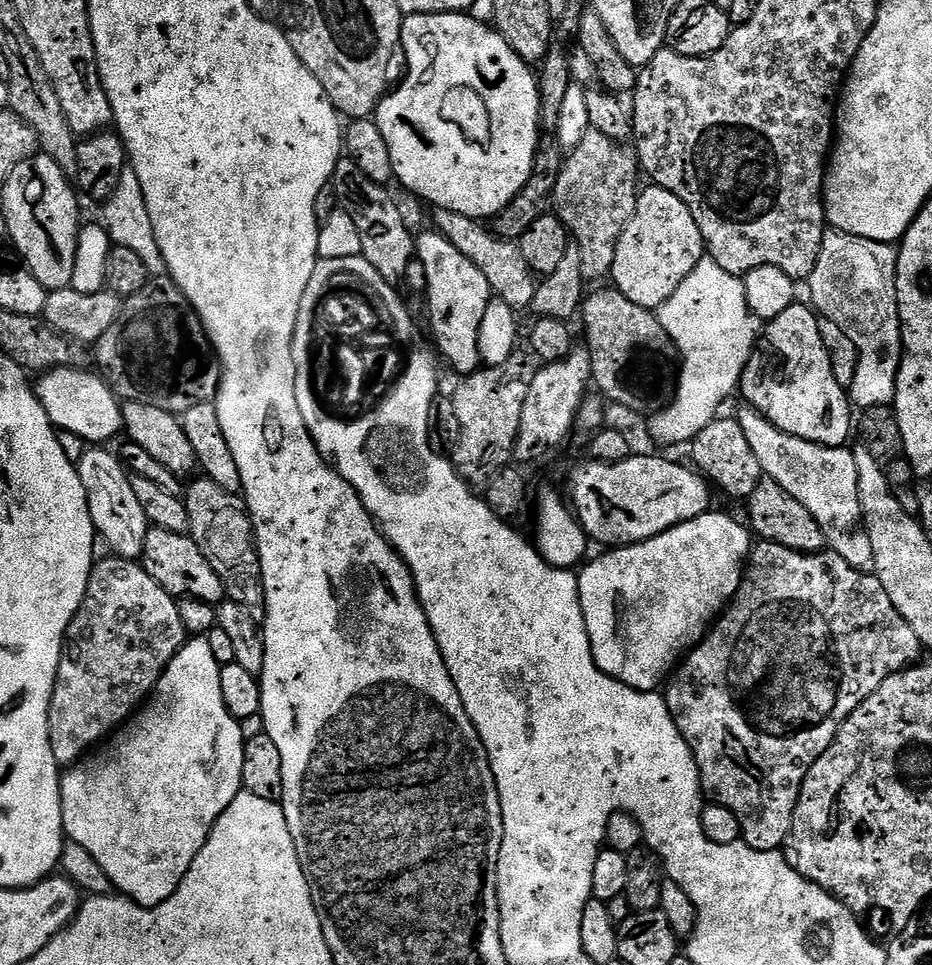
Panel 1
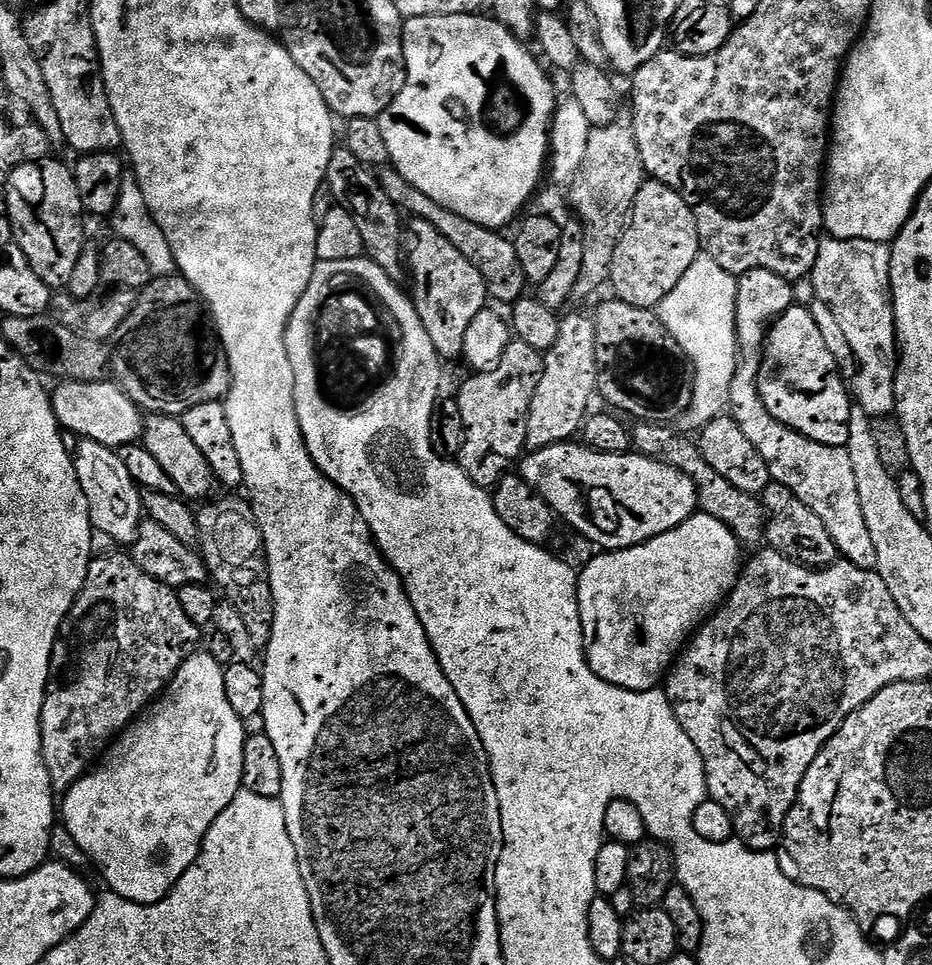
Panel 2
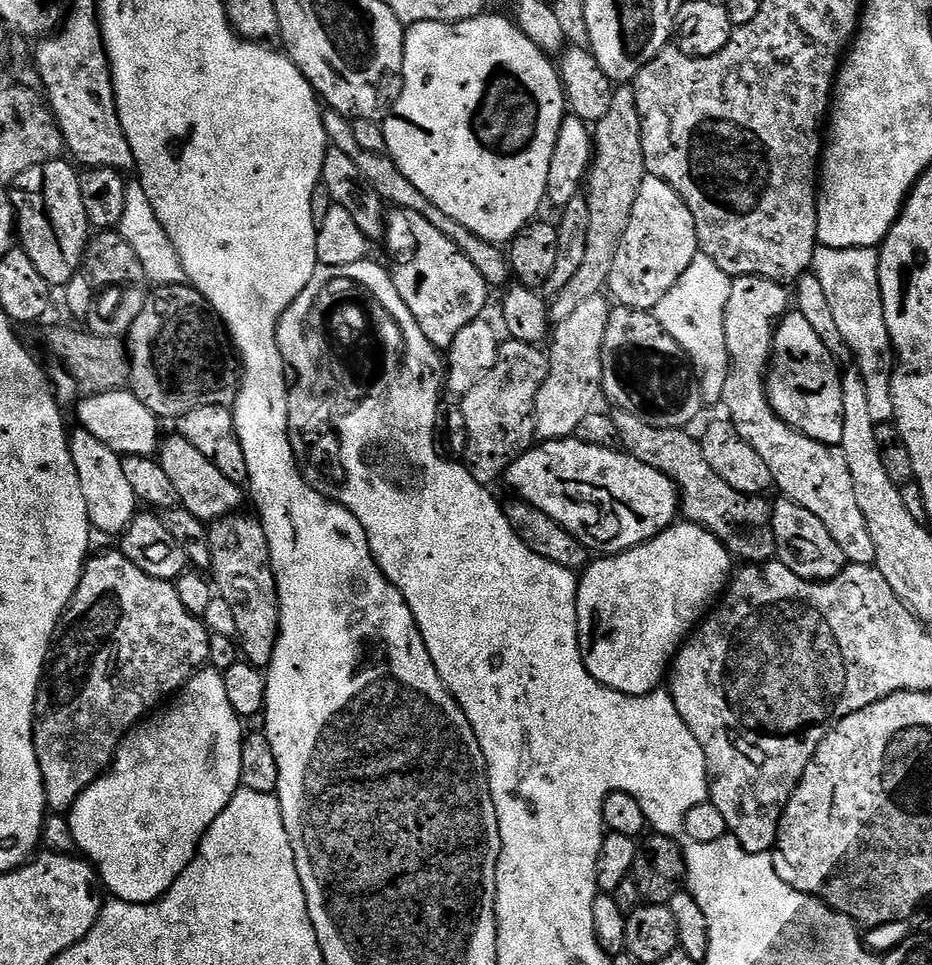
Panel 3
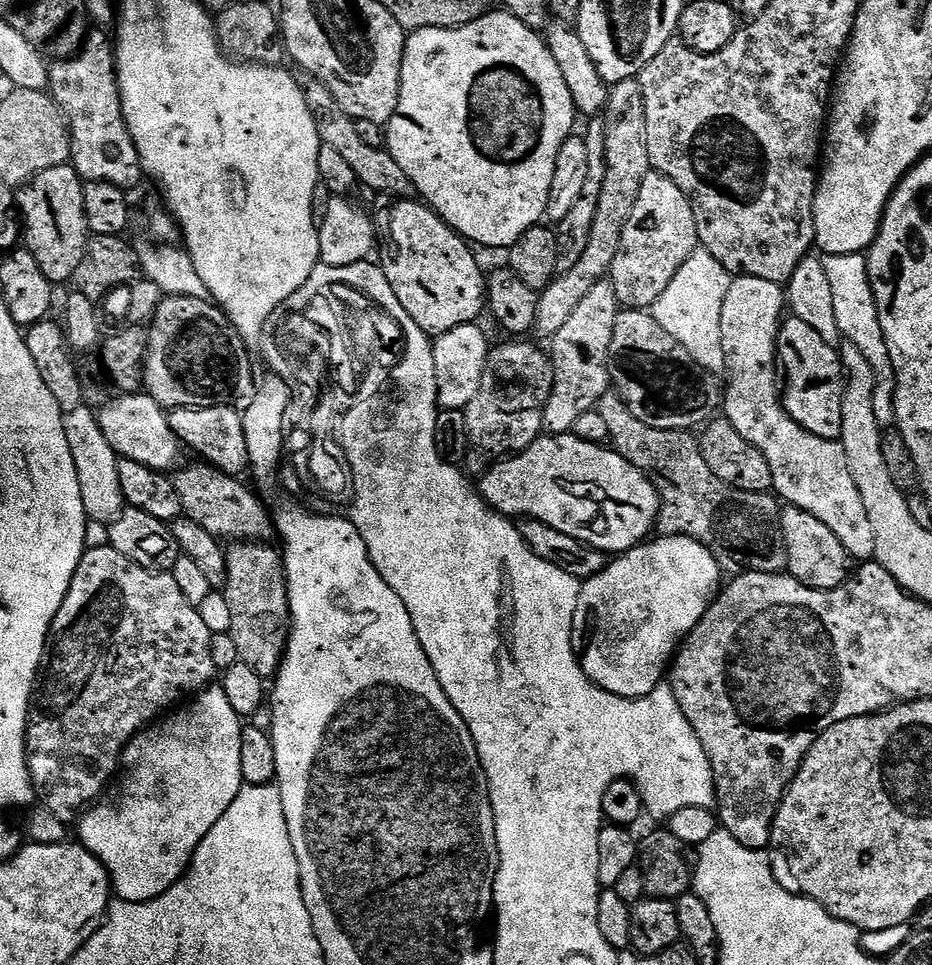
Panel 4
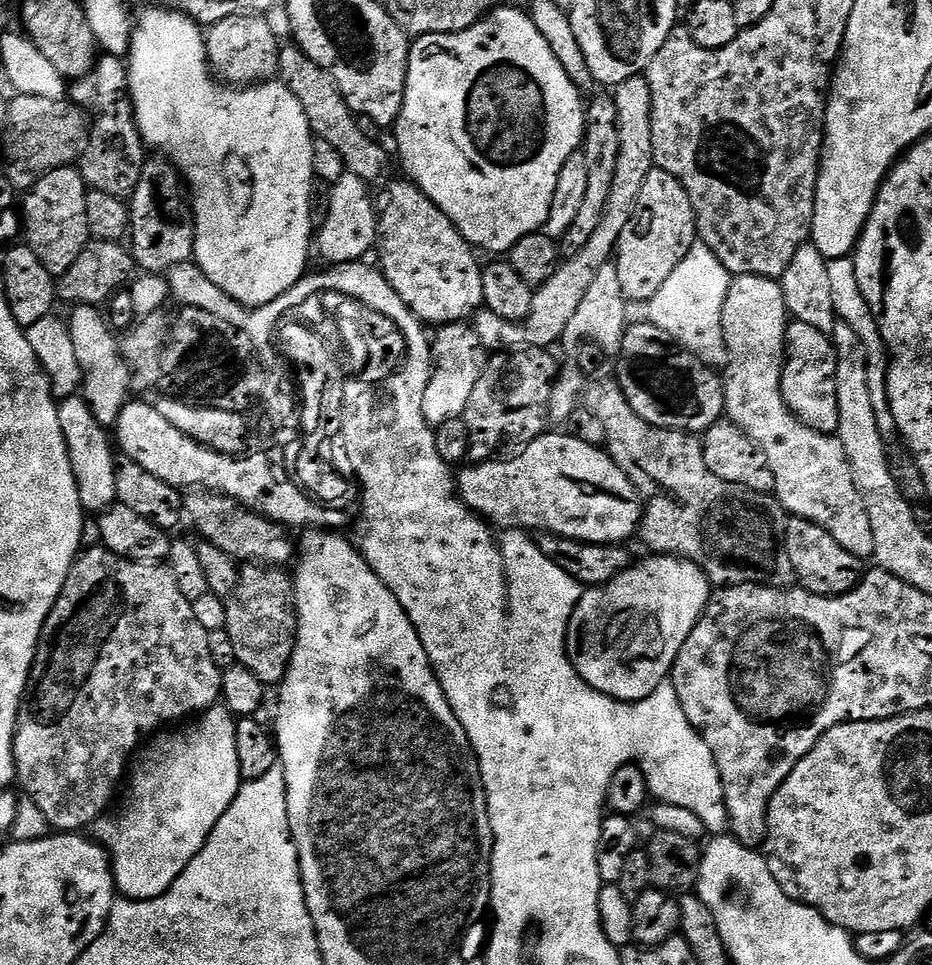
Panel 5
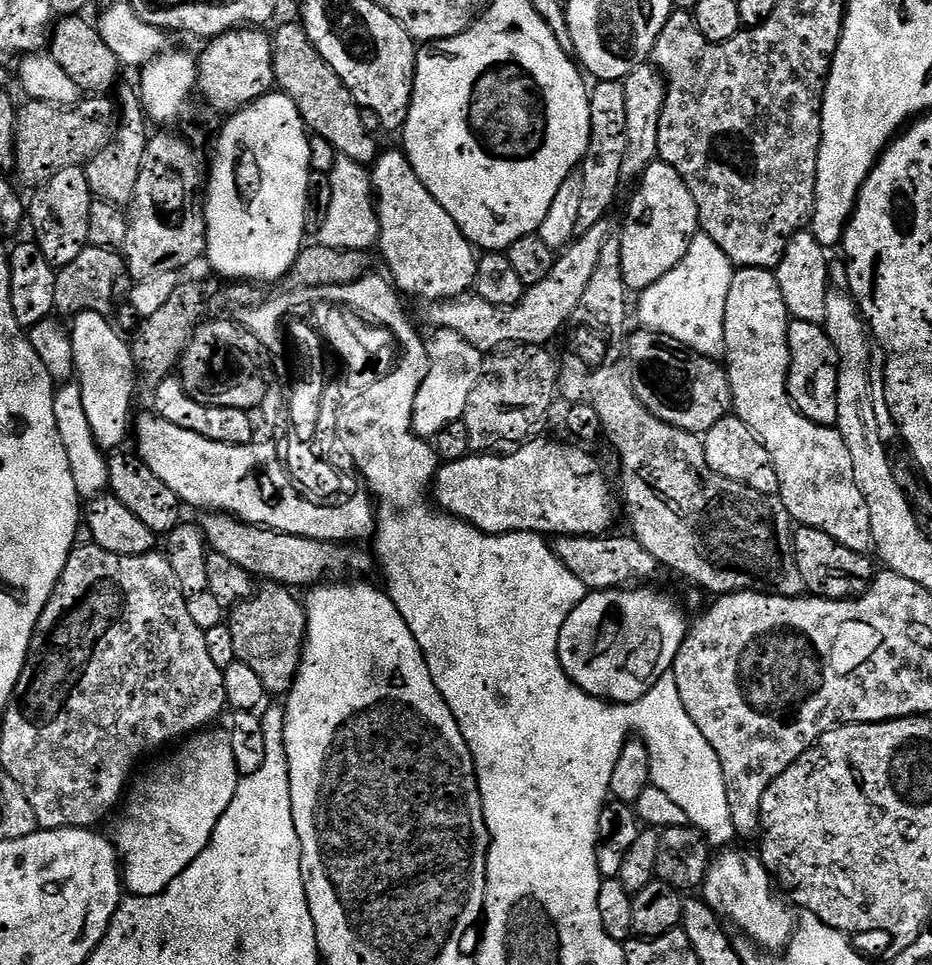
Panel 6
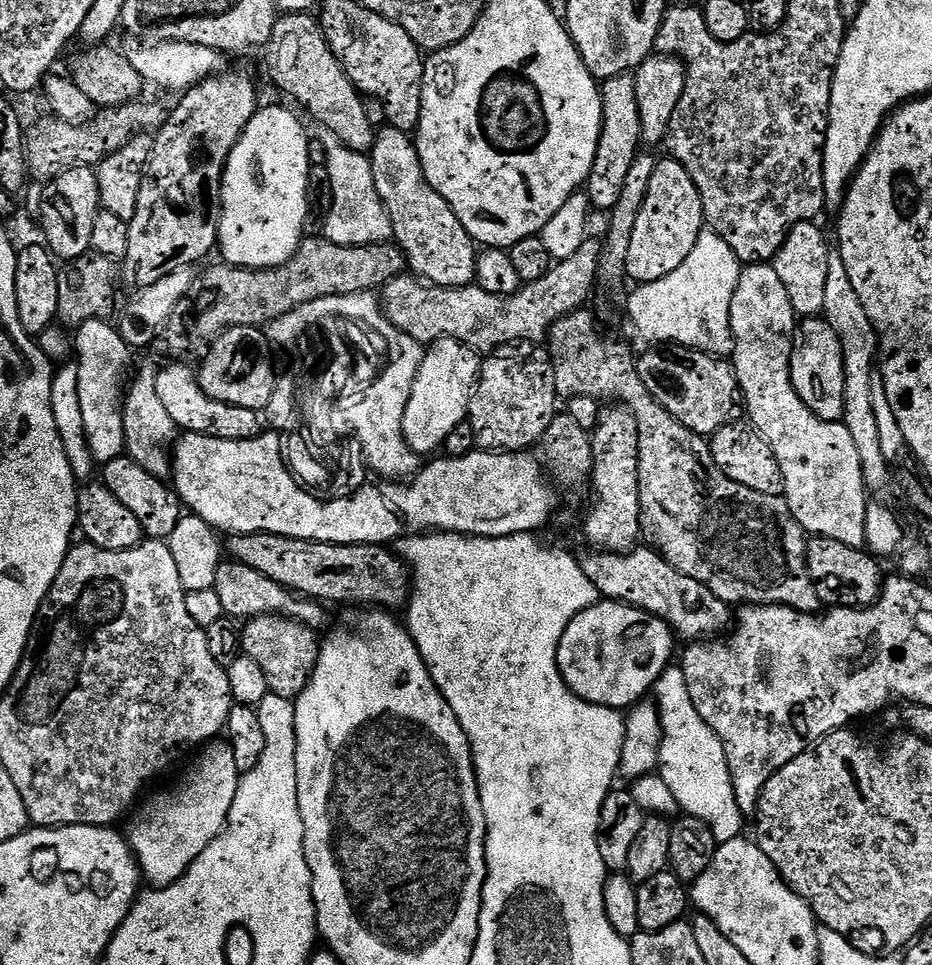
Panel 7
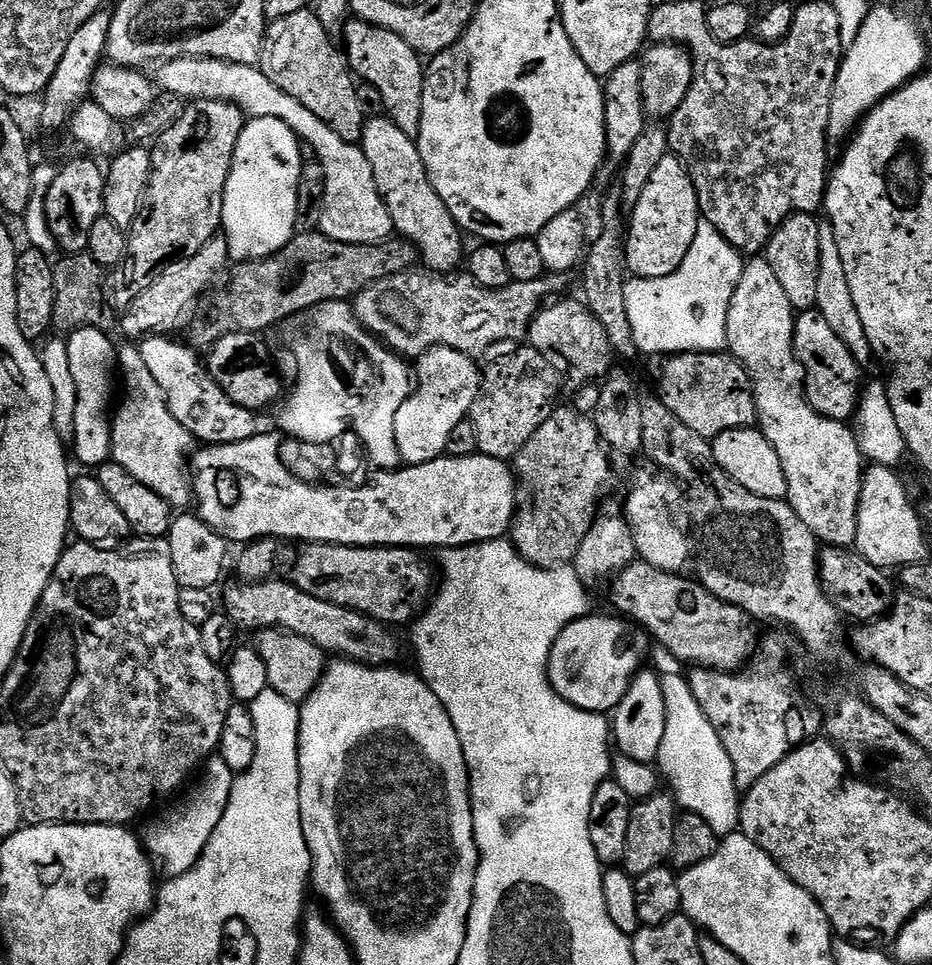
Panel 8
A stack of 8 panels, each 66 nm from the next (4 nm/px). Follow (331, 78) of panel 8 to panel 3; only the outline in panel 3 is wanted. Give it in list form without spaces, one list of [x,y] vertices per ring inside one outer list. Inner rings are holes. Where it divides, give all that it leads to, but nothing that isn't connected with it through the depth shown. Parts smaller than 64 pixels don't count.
[[[348,126],[336,129],[333,127],[330,132],[330,140],[338,150],[342,150],[354,160],[354,165],[360,171],[361,178],[380,195],[385,205],[414,210],[418,214],[422,214],[422,218],[426,218],[434,226],[438,226],[438,230],[442,230],[442,234],[446,234],[446,238],[450,238],[450,242],[454,242],[454,246],[458,246],[458,250],[462,250],[462,254],[466,254],[466,258],[470,258],[470,262],[474,262],[474,270],[478,270],[478,274],[482,274],[482,278],[489,286],[493,289],[500,287],[503,289],[513,279],[512,267],[508,265],[505,249],[501,245],[491,244],[470,234],[470,230],[466,230],[466,226],[458,226],[458,222],[454,222],[454,218],[446,218],[446,214],[442,214],[442,210],[438,210],[438,206],[434,206],[434,202],[430,202],[426,198],[426,194],[422,194],[422,190],[414,190],[414,182],[410,182],[406,178],[406,174],[402,174],[402,170],[398,170],[398,166],[392,161],[391,156],[370,153],[358,146],[352,129]]]

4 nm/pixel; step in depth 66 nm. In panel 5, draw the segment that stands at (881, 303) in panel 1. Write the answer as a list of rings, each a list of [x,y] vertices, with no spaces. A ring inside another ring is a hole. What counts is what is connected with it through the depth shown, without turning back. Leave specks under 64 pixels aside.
[[[845,258],[842,260],[829,260],[828,266],[831,281],[831,297],[837,317],[839,317],[844,324],[850,326],[854,330],[854,334],[858,334],[858,338],[862,338],[862,346],[868,355],[870,386],[872,387],[872,397],[874,398],[876,417],[878,418],[878,430],[886,438],[895,437],[897,430],[896,423],[894,422],[894,414],[888,408],[888,377],[886,373],[890,364],[886,359],[884,339],[878,330],[876,315],[870,310],[866,298],[862,298],[862,289],[858,286],[855,259]]]

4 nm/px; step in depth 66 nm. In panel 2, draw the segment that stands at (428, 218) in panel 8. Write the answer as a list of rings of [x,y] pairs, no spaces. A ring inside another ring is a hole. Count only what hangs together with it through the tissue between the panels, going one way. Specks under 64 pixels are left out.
[[[413,219],[411,223],[406,228],[406,264],[410,269],[410,276],[412,272],[410,295],[422,326],[426,326],[426,334],[430,334],[430,342],[434,342],[434,350],[438,350],[438,354],[445,361],[459,361],[464,354],[466,330],[470,330],[470,322],[474,322],[474,318],[478,318],[478,314],[485,311],[487,304],[484,303],[489,303],[486,282],[482,274],[478,274],[478,270],[474,270],[474,266],[470,266],[470,262],[466,262],[466,258],[462,258],[462,254],[458,254],[458,250],[454,250],[450,242],[446,242],[446,238],[442,238],[442,234],[438,234],[438,230],[430,226],[430,222]]]

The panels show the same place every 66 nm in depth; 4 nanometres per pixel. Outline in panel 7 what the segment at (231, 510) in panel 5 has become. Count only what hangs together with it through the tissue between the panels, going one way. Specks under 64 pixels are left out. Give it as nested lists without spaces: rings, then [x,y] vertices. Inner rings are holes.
[[[255,532],[253,536],[229,535],[226,552],[231,559],[258,570],[258,574],[266,574],[266,578],[278,582],[289,592],[329,605],[364,604],[360,606],[371,606],[376,610],[403,609],[412,591],[412,574],[407,564],[391,547],[379,544],[319,544],[317,540],[299,540],[289,536],[275,536],[269,532]]]

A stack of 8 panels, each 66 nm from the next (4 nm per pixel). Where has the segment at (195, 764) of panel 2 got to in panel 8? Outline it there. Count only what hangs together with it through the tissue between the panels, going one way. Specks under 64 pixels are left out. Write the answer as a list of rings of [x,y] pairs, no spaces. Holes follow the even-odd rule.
[[[213,755],[203,765],[199,776],[192,797],[184,804],[184,812],[164,812],[157,820],[150,821],[148,829],[142,832],[142,843],[149,857],[168,878],[186,874],[195,866],[206,850],[206,842],[210,842],[210,834],[214,834],[218,822],[222,822],[222,814],[226,814],[226,806],[230,802],[234,774],[222,757]]]

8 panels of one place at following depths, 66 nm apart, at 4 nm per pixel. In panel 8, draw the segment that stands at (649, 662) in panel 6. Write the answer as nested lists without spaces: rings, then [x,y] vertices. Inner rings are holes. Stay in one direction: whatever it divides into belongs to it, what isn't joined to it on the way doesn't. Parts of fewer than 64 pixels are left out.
[[[589,614],[567,624],[548,656],[548,681],[553,690],[587,712],[615,713],[648,656],[648,633],[619,615],[611,615]]]

